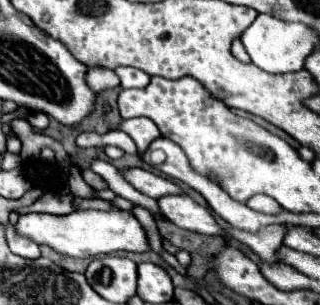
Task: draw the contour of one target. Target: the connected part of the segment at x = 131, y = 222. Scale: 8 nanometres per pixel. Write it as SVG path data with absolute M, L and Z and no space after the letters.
M79 210L65 216L53 216L53 214L25 214L19 216L17 232L21 236L27 236L35 240L37 244L47 244L53 250L73 256L73 258L93 258L99 254L111 254L117 250L125 252L149 252L149 238L147 230L139 224L139 220L133 216L133 212L127 210Z

